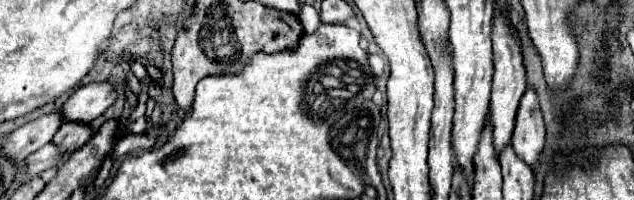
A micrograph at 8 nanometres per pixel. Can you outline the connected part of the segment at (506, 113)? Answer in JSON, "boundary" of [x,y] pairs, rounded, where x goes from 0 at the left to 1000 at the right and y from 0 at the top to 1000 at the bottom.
{"boundary":[[[779,80],[779,140],[776,140],[776,210],[779,210],[779,400],[776,400],[776,500],[773,500],[773,620],[776,620],[776,710],[782,790],[795,760],[795,740],[808,710],[808,660],[814,630],[814,560],[820,530],[820,490],[830,460],[830,380],[826,380],[826,310],[823,310],[823,250],[820,210],[801,140],[795,140],[795,100],[789,80]]]}

